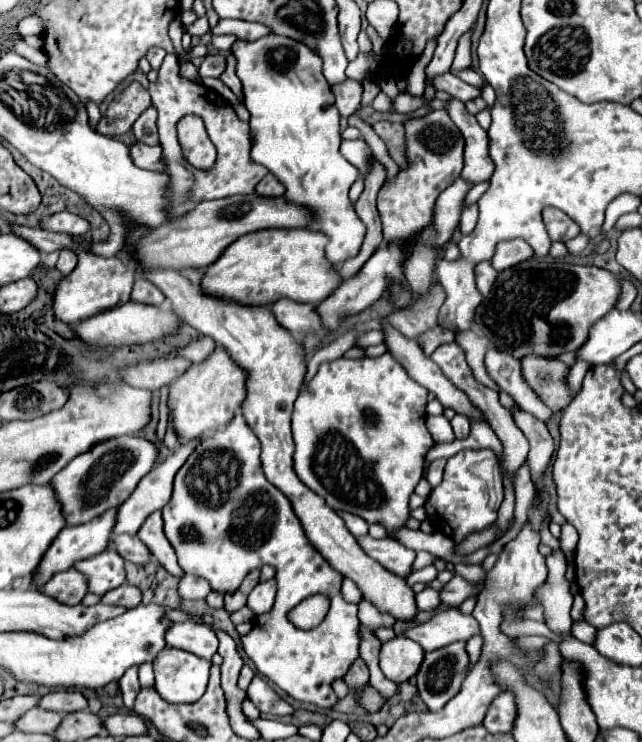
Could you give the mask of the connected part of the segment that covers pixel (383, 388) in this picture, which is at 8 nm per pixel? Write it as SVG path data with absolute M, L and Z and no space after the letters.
M383 354L379 358L361 358L361 360L351 360L350 358L341 357L335 361L321 364L317 374L313 377L307 390L303 388L299 392L299 398L295 400L295 410L293 410L293 420L291 420L291 430L293 430L293 440L295 440L295 472L299 476L299 480L311 488L315 494L323 496L325 502L333 508L333 510L345 510L351 514L357 514L361 518L365 518L367 522L381 522L387 532L393 532L395 528L405 526L405 520L409 518L409 496L413 494L417 482L421 480L421 468L423 468L423 460L425 454L431 450L431 446L435 444L431 434L427 432L425 426L425 404L427 404L427 388L423 388L421 384L417 384L407 370L391 356L391 354Z

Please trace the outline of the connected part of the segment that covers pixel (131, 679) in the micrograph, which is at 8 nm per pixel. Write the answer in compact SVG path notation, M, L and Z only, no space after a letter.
M137 666L129 668L127 674L123 674L123 678L119 678L119 688L123 692L123 700L125 700L125 708L127 710L133 710L133 702L135 702L135 696L139 692L139 678L137 678Z

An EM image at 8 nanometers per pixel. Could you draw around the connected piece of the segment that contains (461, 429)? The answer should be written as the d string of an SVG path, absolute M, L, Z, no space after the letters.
M457 414L451 420L451 428L455 432L455 438L467 438L467 434L469 434L469 418L463 416L463 414Z

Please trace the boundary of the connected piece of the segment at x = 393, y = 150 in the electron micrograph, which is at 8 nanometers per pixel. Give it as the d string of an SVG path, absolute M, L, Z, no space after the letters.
M383 120L383 122L373 124L373 130L375 130L377 136L387 144L389 156L391 156L399 166L405 166L405 134L403 134L403 126Z

